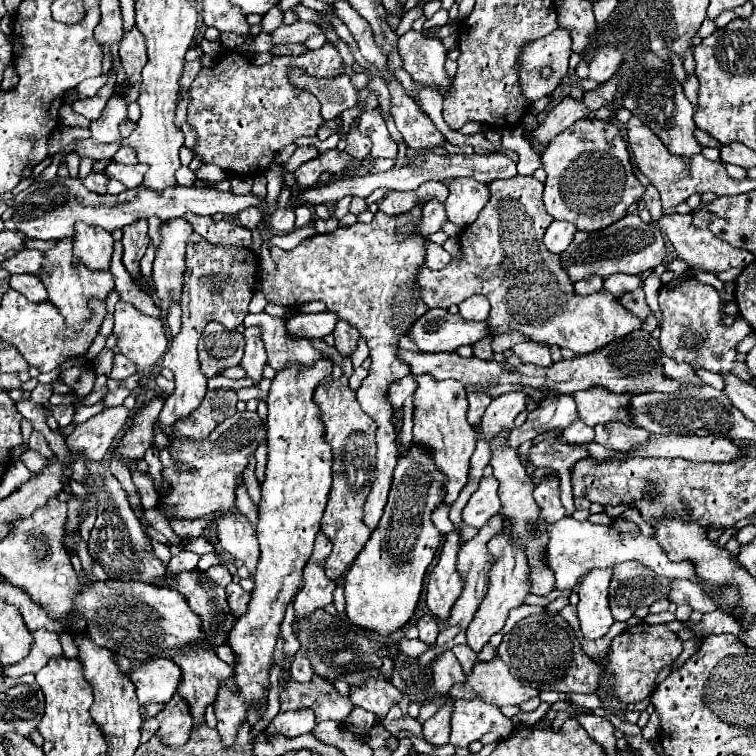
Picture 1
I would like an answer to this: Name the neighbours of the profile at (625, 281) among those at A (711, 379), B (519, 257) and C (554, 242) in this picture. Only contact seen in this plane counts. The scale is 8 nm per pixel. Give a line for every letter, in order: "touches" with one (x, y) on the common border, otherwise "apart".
A: apart
B: touches (611, 292)
C: apart

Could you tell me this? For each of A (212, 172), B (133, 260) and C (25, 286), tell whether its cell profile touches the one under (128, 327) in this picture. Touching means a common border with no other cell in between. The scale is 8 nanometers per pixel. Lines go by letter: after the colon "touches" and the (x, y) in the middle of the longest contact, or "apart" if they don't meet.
A: apart
B: apart
C: apart

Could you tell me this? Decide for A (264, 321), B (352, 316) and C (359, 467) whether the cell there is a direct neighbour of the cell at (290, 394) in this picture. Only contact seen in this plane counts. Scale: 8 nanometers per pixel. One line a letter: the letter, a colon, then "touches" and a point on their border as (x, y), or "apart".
A: touches (300, 363)
B: apart
C: touches (331, 453)

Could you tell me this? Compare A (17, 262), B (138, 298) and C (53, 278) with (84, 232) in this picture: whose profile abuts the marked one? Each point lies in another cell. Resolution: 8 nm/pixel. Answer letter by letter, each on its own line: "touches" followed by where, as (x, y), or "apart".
A: apart
B: touches (111, 256)
C: touches (90, 270)

